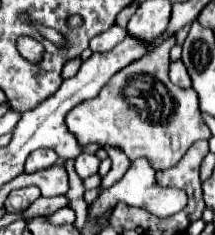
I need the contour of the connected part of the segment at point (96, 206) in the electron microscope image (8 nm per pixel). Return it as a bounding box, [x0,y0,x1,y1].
[90,158,187,218]

